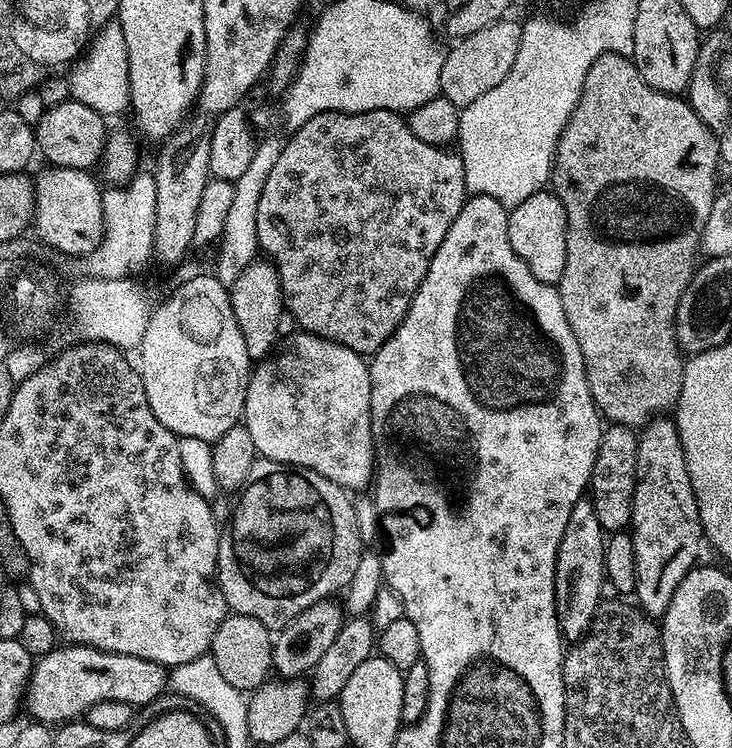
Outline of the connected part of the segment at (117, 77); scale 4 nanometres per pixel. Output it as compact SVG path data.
M113 18L103 24L92 37L86 51L75 61L70 72L71 99L90 106L98 115L111 118L129 107L128 103L128 51L126 37L122 34L119 19Z

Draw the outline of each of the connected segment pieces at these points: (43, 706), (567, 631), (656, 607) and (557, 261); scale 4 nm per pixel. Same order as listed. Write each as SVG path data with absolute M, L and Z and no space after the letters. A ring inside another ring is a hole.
M68 644L57 646L50 654L39 657L32 665L32 677L22 701L23 707L28 708L33 721L47 726L59 726L65 722L75 721L83 717L90 706L98 702L126 702L133 706L148 704L159 698L160 694L169 687L170 676L165 665L150 662L146 658L134 658L126 654L103 652L97 648L88 648L85 644Z
M583 496L574 504L566 530L560 539L559 554L556 555L556 607L560 617L561 635L570 642L579 641L590 629L592 621L602 603L602 588L606 586L605 554L606 533L594 513L591 497Z
M653 418L644 425L639 433L638 470L636 471L636 489L630 531L634 542L634 562L636 563L636 590L634 600L649 616L656 618L670 606L678 582L686 578L692 568L697 567L700 556L700 544L704 540L704 528L700 525L700 511L690 486L690 470L686 470L686 454L682 450L676 421L672 418Z
M535 192L526 198L526 202L511 209L508 213L508 237L510 246L514 246L514 254L530 266L530 272L540 282L559 285L562 270L566 270L566 210L555 192Z

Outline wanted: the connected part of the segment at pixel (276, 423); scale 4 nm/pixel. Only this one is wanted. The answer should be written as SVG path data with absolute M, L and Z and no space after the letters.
M300 334L296 340L296 352L284 352L277 358L276 364L260 362L255 365L248 382L248 393L245 395L245 406L242 417L244 427L250 430L250 438L254 438L254 446L257 453L263 459L273 460L279 464L290 464L297 468L309 468L318 474L322 474L330 482L334 482L340 488L353 490L352 488L364 488L374 480L374 453L372 451L372 374L370 364L361 353L350 350L341 344L335 344L333 340L324 340L321 336L309 336Z

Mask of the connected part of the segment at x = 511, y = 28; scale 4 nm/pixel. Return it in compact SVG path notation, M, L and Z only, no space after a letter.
M513 23L498 24L495 28L484 29L470 40L465 40L460 48L451 45L445 51L442 62L440 90L444 97L458 109L465 108L474 98L482 98L486 90L494 90L506 74L510 74L510 63L520 45L521 27Z

